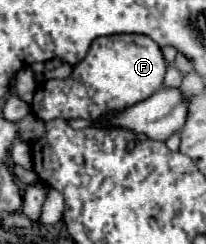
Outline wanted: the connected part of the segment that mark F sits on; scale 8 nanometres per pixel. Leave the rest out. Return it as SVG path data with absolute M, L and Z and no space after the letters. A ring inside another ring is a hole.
M112 34L96 38L90 46L88 56L72 68L72 74L64 80L46 80L36 92L32 100L32 112L36 118L48 122L54 118L84 118L84 120L98 120L100 116L128 108L136 102L146 100L154 92L158 92L164 84L166 74L166 60L162 56L160 46L144 34Z

